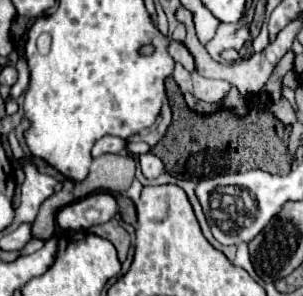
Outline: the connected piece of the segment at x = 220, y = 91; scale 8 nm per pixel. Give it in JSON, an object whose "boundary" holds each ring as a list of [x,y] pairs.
{"boundary":[[[193,75],[193,93],[201,101],[221,105],[229,87],[231,87],[231,83],[227,83],[227,81],[213,81],[213,79],[203,79],[199,75]]]}

